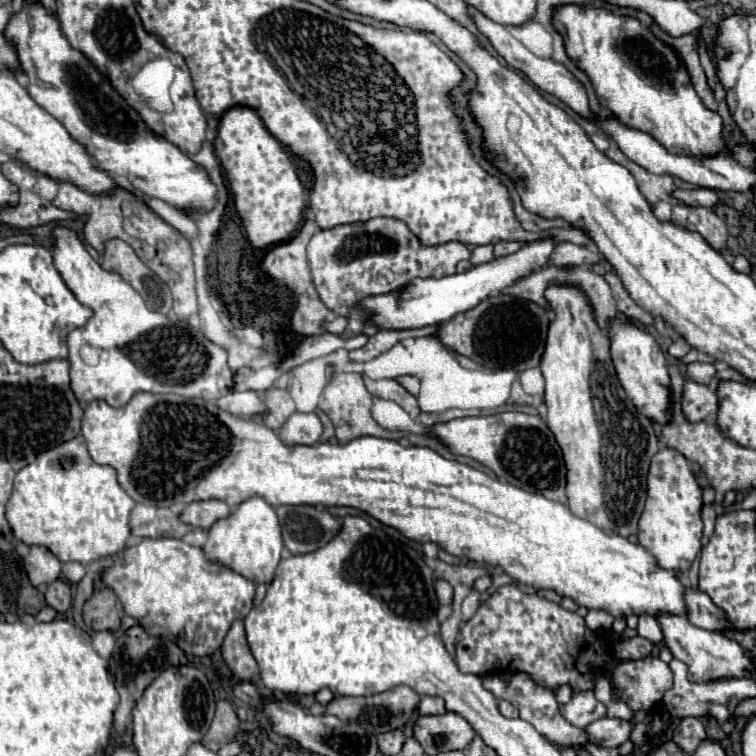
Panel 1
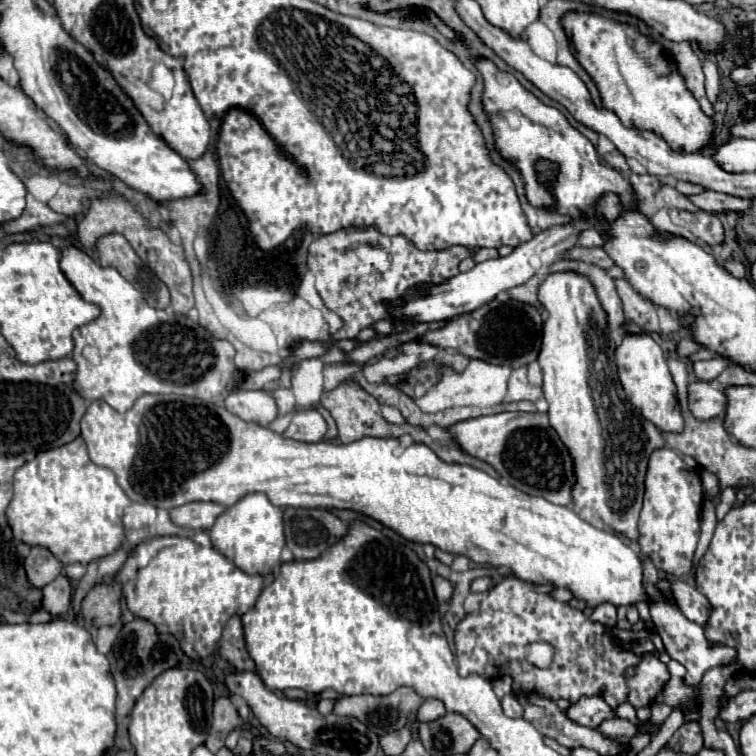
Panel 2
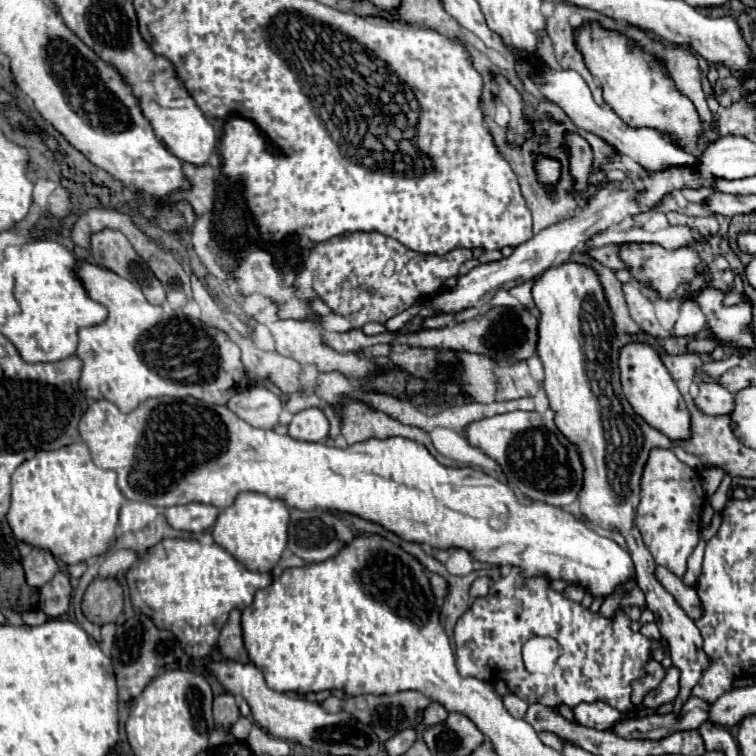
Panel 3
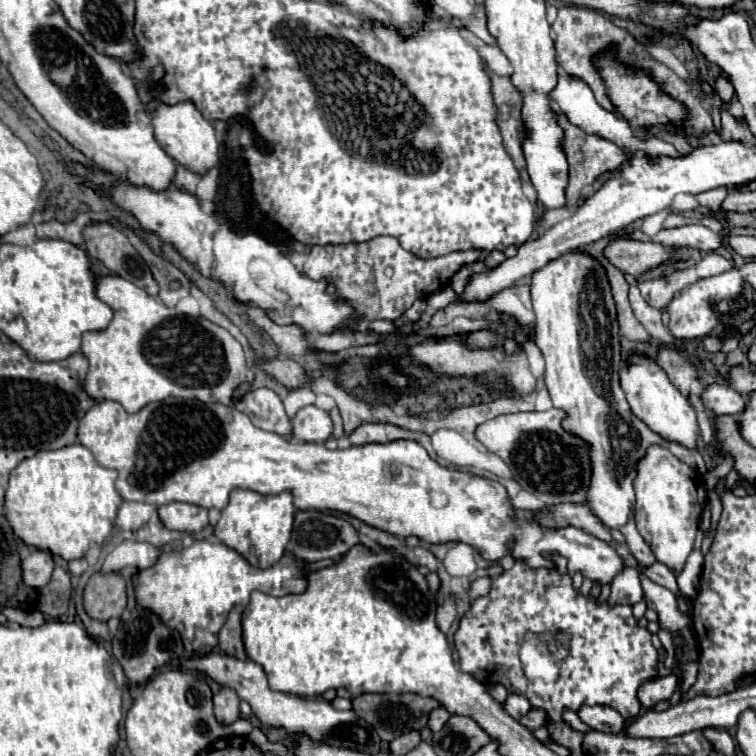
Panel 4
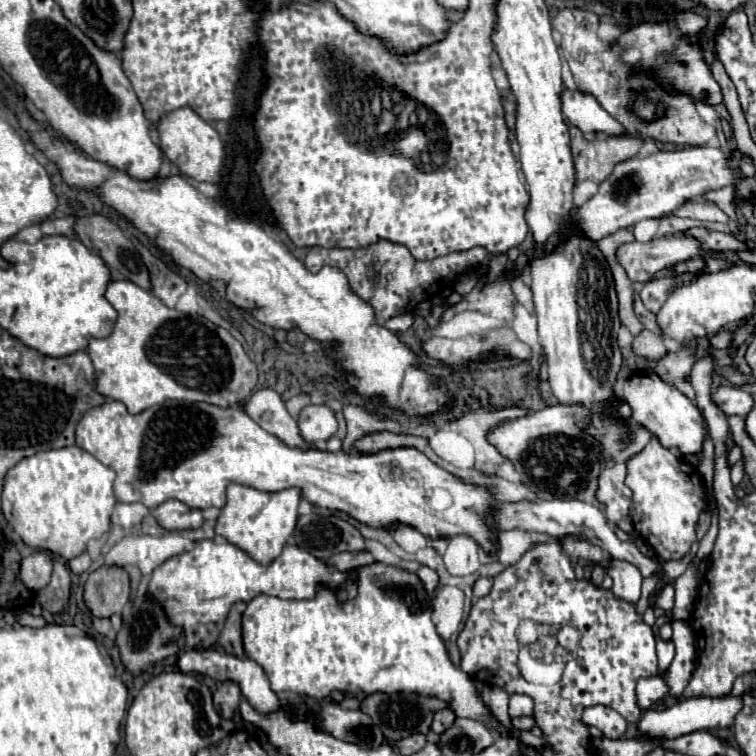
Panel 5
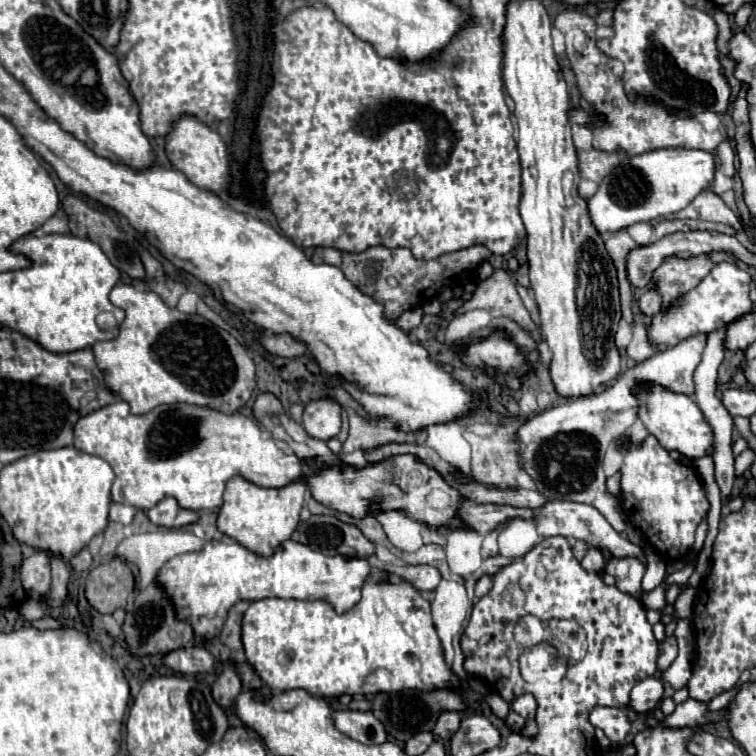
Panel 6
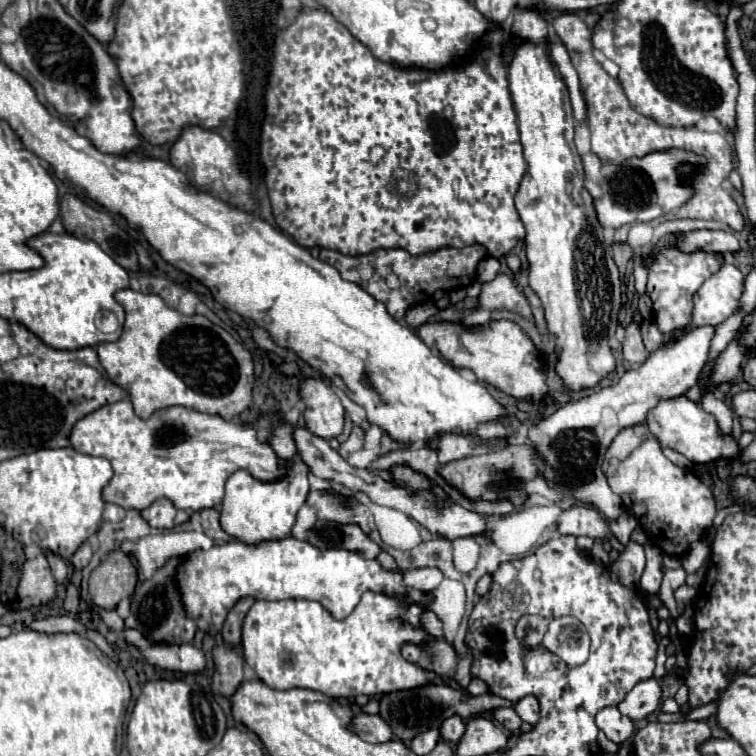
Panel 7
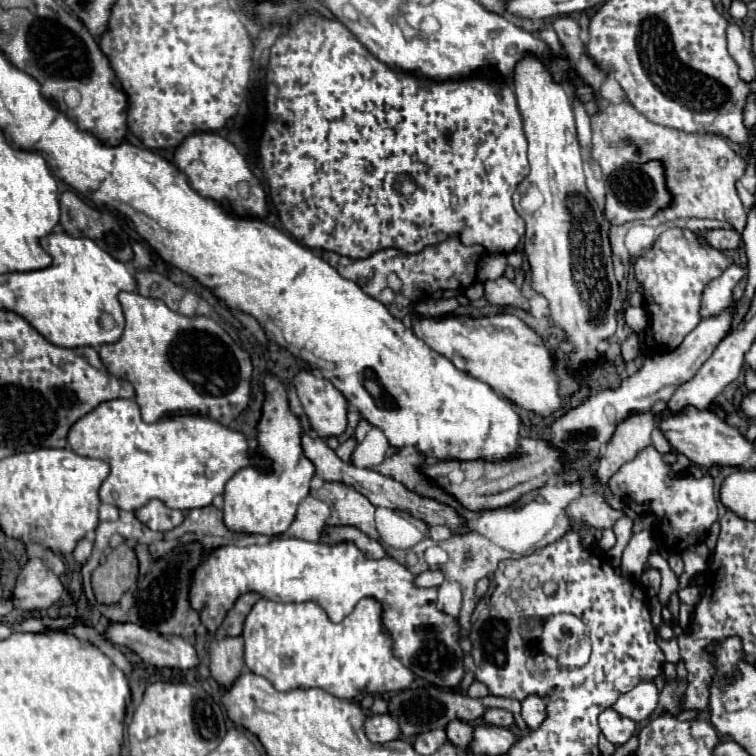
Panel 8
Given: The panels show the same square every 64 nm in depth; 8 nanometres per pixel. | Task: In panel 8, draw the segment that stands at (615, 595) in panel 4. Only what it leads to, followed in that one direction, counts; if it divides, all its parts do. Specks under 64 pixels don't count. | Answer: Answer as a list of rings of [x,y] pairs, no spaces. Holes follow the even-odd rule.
[[[642,530],[638,536],[630,538],[630,544],[626,546],[624,554],[622,554],[622,574],[624,576],[632,576],[632,578],[640,578],[644,572],[644,562],[650,554],[650,550],[654,548],[656,540],[654,540],[654,530]]]

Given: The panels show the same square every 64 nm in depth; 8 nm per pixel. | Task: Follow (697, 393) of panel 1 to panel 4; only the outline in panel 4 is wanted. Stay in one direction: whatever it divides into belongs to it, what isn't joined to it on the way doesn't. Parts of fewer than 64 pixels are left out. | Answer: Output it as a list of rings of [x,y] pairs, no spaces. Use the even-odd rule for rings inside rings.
[[[722,384],[706,386],[700,398],[702,398],[702,404],[706,406],[706,410],[712,414],[740,416],[746,408],[746,396],[732,390],[730,386],[722,386]]]

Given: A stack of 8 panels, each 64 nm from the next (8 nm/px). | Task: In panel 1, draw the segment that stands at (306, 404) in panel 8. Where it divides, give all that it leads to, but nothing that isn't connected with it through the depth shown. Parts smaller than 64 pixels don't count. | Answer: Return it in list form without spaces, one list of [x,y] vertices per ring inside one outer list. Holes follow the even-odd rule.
[[[294,412],[280,430],[280,440],[284,440],[284,444],[318,444],[320,436],[322,422],[314,412]]]

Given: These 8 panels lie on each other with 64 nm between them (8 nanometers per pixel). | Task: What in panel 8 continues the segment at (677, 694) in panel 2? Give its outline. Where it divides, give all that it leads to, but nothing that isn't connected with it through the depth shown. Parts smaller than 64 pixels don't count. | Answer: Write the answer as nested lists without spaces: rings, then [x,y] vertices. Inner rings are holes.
[[[642,682],[630,692],[622,694],[612,708],[620,716],[626,716],[634,722],[642,722],[654,712],[656,706],[658,706],[658,690],[654,682]]]

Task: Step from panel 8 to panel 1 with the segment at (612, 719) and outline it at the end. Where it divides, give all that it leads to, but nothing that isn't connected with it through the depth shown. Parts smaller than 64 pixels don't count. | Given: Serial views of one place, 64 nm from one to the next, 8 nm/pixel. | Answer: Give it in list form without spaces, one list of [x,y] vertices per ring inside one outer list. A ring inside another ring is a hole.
[[[590,690],[576,694],[568,704],[560,706],[560,712],[570,724],[576,724],[580,728],[586,728],[588,724],[606,718],[606,706],[598,702],[594,692]]]

